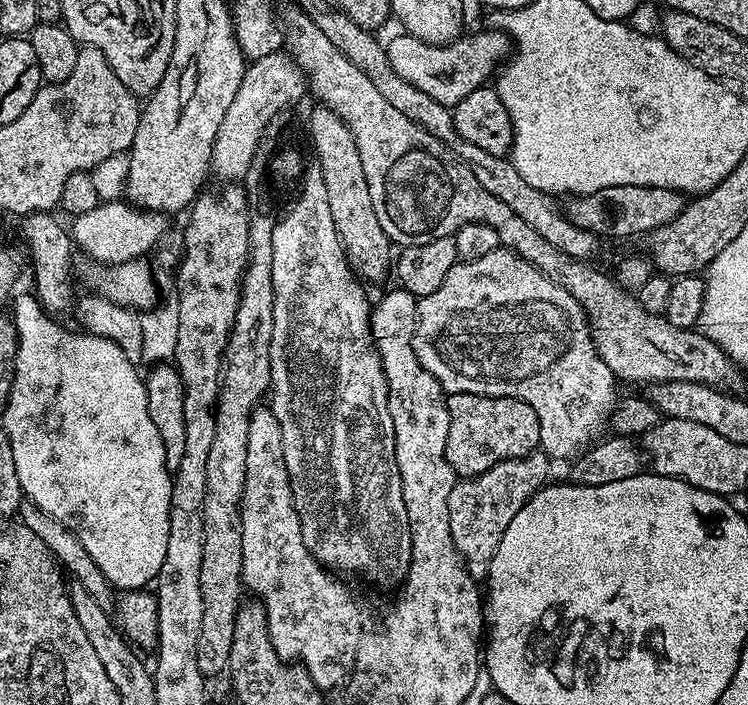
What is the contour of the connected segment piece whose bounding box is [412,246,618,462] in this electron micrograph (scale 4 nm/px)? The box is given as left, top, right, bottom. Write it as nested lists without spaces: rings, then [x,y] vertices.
[[[503,246],[490,250],[490,254],[474,262],[459,261],[452,267],[450,274],[446,274],[446,282],[442,282],[442,286],[438,286],[434,294],[419,297],[412,345],[414,354],[418,354],[418,362],[422,362],[422,366],[430,370],[430,374],[434,374],[434,378],[444,388],[445,393],[465,392],[479,396],[509,396],[534,406],[540,423],[540,448],[556,462],[566,459],[567,456],[575,458],[585,451],[601,435],[599,432],[611,421],[612,411],[616,409],[618,403],[616,375],[612,373],[610,366],[606,366],[606,362],[602,362],[592,332],[588,328],[588,316],[582,310],[580,303],[569,292],[562,290],[562,286],[558,286],[530,262],[523,260],[517,252],[512,252]]]

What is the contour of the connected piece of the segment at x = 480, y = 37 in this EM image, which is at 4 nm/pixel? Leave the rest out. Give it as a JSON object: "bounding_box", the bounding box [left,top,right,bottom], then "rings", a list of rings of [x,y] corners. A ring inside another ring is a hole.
{"bounding_box":[386,30,514,106],"rings":[[[499,30],[476,32],[473,36],[464,34],[448,44],[431,44],[407,34],[399,35],[386,44],[390,66],[394,66],[396,73],[406,78],[406,82],[411,82],[413,86],[418,86],[418,90],[430,94],[434,102],[449,106],[462,102],[466,94],[474,94],[474,90],[485,87],[491,81],[488,79],[497,75],[498,69],[514,52],[508,33]]]}

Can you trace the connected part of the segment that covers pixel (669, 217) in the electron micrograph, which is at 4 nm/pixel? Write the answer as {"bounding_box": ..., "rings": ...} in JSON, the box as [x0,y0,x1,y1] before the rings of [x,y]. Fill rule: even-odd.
{"bounding_box":[566,186,686,240],"rings":[[[606,186],[582,196],[572,196],[566,204],[570,222],[582,226],[601,238],[617,236],[624,240],[627,236],[643,237],[666,222],[674,222],[686,205],[686,196],[674,188],[662,186]]]}

